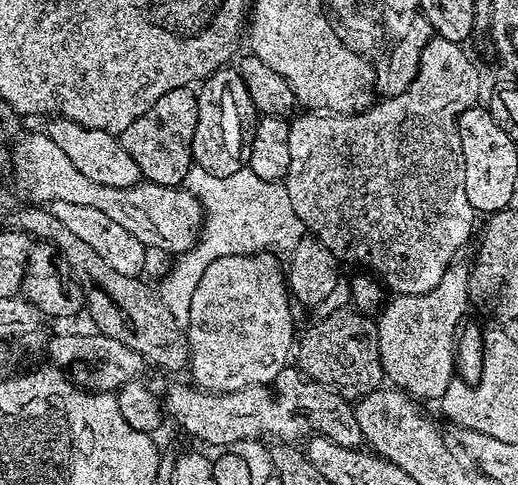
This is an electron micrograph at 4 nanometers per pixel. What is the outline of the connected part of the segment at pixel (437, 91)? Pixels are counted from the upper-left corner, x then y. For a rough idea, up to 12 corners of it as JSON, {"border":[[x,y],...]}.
{"border":[[435,36],[403,94],[290,121],[284,186],[342,263],[429,293],[477,213]]}

